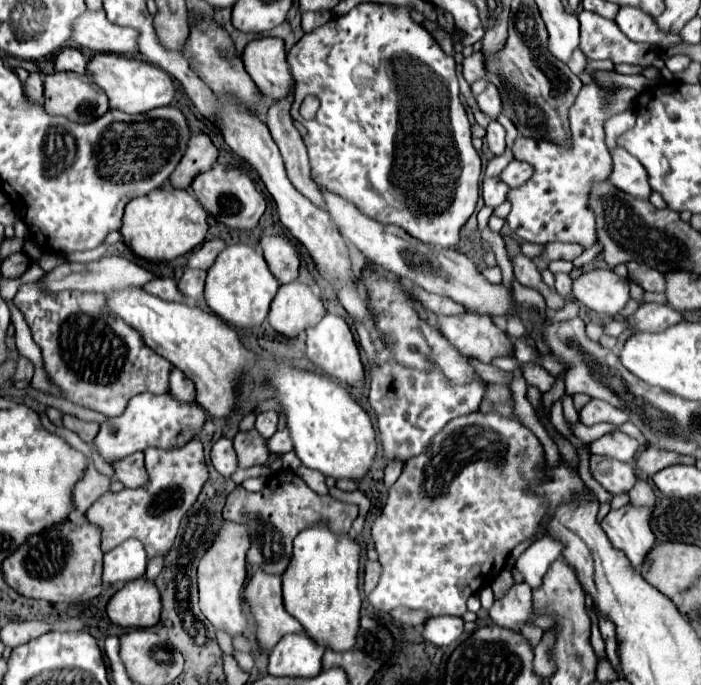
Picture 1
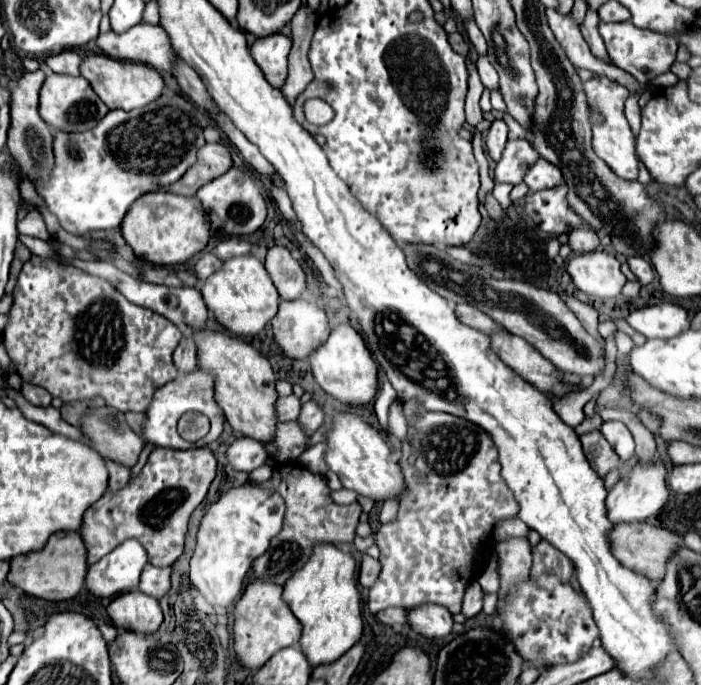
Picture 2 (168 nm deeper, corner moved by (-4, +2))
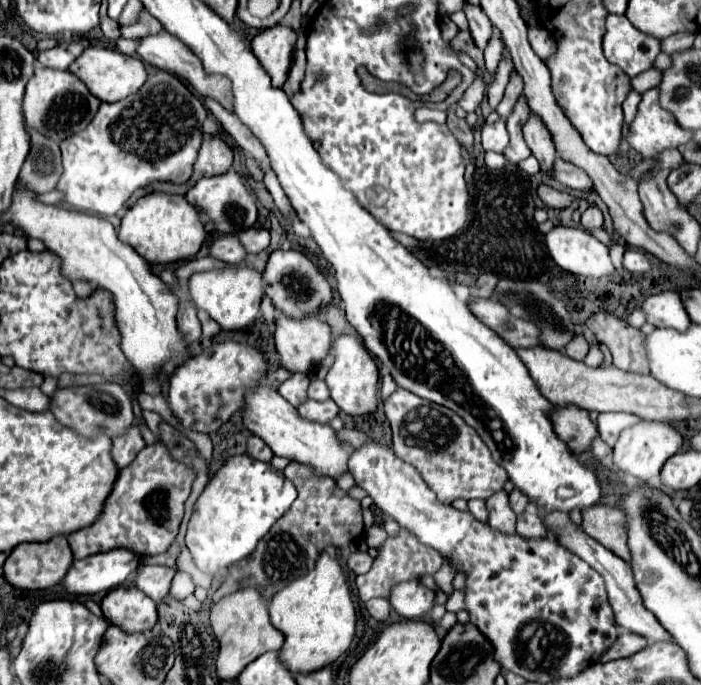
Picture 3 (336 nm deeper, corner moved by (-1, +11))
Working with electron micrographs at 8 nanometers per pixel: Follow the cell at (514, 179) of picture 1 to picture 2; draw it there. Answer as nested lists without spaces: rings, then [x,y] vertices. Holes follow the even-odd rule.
[[[538,159],[530,171],[524,175],[524,183],[530,187],[530,191],[540,191],[540,189],[550,189],[556,183],[562,183],[562,173],[558,167],[554,167],[550,161]]]

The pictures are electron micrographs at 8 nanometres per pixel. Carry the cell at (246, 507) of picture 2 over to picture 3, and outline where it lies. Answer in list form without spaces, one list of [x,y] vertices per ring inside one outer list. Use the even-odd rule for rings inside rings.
[[[249,454],[229,456],[197,498],[187,524],[185,544],[195,564],[205,574],[215,576],[221,568],[249,556],[269,528],[289,510],[295,498],[295,486],[269,462],[253,460]]]

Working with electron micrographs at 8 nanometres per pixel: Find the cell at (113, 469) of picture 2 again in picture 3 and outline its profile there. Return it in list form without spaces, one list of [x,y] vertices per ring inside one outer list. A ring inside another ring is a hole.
[[[131,428],[129,432],[125,432],[125,436],[115,436],[113,438],[113,460],[119,468],[129,466],[135,456],[141,452],[141,448],[145,446],[145,440],[139,432],[139,428]]]

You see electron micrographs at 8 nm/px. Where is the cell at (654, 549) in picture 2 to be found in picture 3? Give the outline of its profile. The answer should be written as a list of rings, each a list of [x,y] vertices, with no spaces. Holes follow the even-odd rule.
[[[595,504],[593,508],[585,508],[581,516],[583,516],[581,528],[591,538],[595,538],[607,550],[613,550],[619,558],[623,560],[631,558],[625,534],[625,518],[621,510],[607,504]]]

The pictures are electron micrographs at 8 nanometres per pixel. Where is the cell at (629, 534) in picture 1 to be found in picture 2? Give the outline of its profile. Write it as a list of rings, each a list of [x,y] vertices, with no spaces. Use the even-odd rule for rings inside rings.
[[[636,463],[634,471],[626,479],[620,479],[620,483],[606,497],[606,517],[612,521],[612,525],[634,521],[644,523],[650,517],[658,515],[668,501],[668,487],[664,483],[664,477],[666,469],[662,465],[652,463],[652,467],[642,467],[640,463]]]

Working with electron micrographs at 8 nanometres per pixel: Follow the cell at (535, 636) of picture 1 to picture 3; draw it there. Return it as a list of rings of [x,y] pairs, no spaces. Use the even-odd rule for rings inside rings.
[[[621,632],[621,636],[613,642],[613,646],[603,654],[601,662],[609,662],[609,660],[617,660],[617,658],[625,658],[631,656],[643,648],[649,646],[649,640],[645,640],[643,636],[637,636],[633,632]]]

